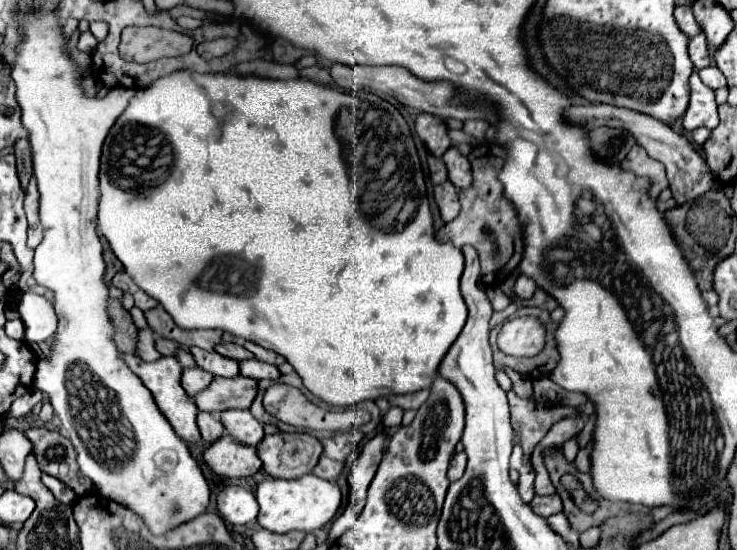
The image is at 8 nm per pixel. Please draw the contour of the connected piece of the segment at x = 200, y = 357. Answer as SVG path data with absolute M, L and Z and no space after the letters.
M192 347L190 353L194 355L196 365L212 375L218 375L218 377L238 375L238 361L234 361L234 359L228 359L228 357L218 355L216 351L204 351L198 347Z

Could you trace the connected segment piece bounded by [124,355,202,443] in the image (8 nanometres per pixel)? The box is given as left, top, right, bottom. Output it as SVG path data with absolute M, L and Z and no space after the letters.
M124 355L128 367L142 379L142 383L152 391L152 397L156 401L156 405L160 407L162 415L170 421L170 425L174 427L174 431L188 443L198 443L202 441L202 435L198 431L196 425L196 415L198 415L198 407L194 405L194 401L186 395L186 391L180 385L180 373L182 373L182 365L176 361L176 357L160 357L154 363L146 363L136 355Z

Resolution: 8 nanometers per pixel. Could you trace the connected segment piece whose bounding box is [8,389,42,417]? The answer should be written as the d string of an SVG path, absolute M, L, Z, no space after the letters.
M32 389L32 391L28 391L26 395L22 395L22 397L18 397L14 403L12 403L12 409L10 409L10 417L24 417L24 415L28 415L30 411L32 411L32 407L36 405L36 403L40 403L42 401L42 393L38 391L38 389Z

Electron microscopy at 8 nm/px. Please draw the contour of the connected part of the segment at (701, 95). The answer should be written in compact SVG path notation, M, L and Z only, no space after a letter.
M698 71L692 73L690 77L690 105L684 115L684 129L694 131L696 127L708 127L714 129L718 125L718 105L714 99L714 91L702 83L698 77Z

